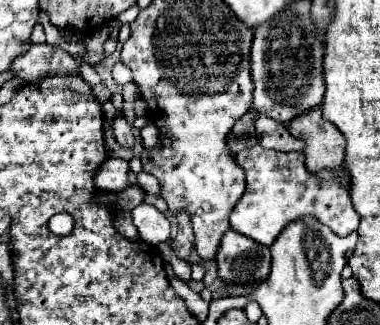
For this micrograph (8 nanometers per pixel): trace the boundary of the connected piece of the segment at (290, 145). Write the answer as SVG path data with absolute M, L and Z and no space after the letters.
M257 117L255 119L255 129L259 141L263 141L263 147L267 149L277 149L277 151L303 151L303 143L289 135L287 127L283 123L277 123L275 119L269 117Z

